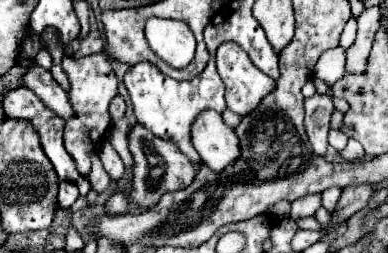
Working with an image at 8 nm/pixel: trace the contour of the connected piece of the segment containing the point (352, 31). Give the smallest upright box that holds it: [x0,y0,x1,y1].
[340,16,356,48]

